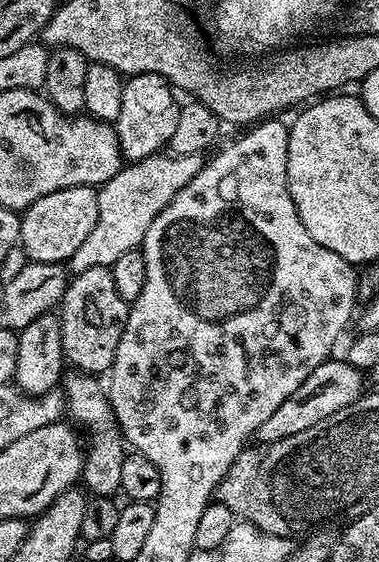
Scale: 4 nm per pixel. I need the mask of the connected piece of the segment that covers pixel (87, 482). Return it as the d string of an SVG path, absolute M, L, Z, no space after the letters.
M71 370L66 373L65 379L62 381L61 391L65 397L66 411L69 413L69 416L72 416L70 419L74 421L76 425L84 424L84 426L91 431L91 444L89 440L89 447L86 449L85 459L83 461L81 484L84 484L84 486L82 485L82 487L86 489L92 497L114 497L121 489L121 462L125 462L127 452L125 451L125 441L115 423L115 414L111 410L111 398L108 389L104 387L104 385L102 388L95 380L98 379L96 379L94 375L78 370Z

